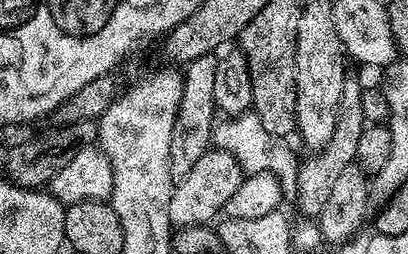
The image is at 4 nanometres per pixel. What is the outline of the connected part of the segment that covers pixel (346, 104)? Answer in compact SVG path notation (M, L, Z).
M348 78L344 82L339 113L337 114L337 124L329 142L314 154L308 155L311 157L307 161L304 159L299 165L294 199L299 200L299 208L307 215L307 218L318 218L325 202L329 200L329 190L333 190L333 182L337 179L337 174L341 174L341 170L345 166L355 163L357 138L361 138L365 127L362 114L362 94L363 88L354 78Z

